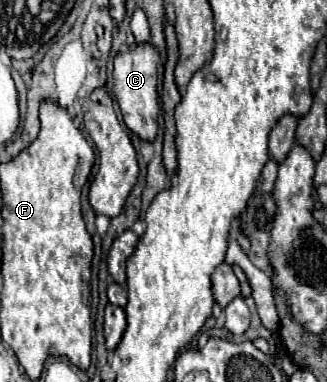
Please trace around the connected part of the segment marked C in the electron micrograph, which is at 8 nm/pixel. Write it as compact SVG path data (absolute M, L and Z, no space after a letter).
M141 43L131 47L125 55L115 57L113 71L113 93L119 101L121 115L129 131L137 133L143 141L155 141L157 137L157 119L159 119L159 95L157 95L157 63L159 55L151 43Z

